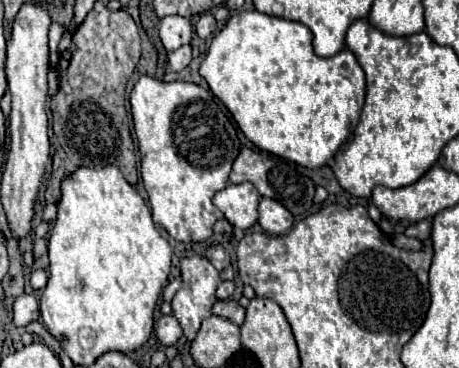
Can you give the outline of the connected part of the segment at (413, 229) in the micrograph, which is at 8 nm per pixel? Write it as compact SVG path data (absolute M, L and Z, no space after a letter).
M423 219L419 223L409 225L407 231L405 231L405 235L407 237L415 237L419 241L429 241L429 237L431 237L431 219Z

